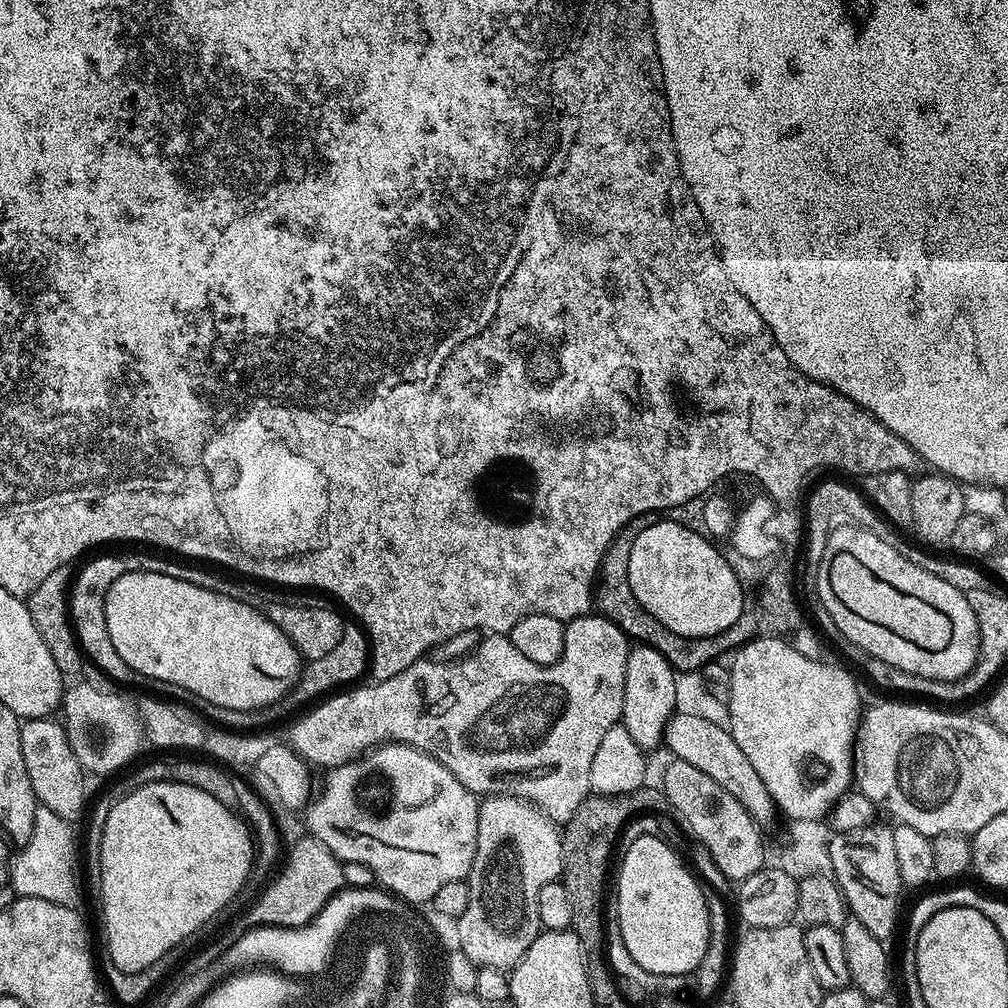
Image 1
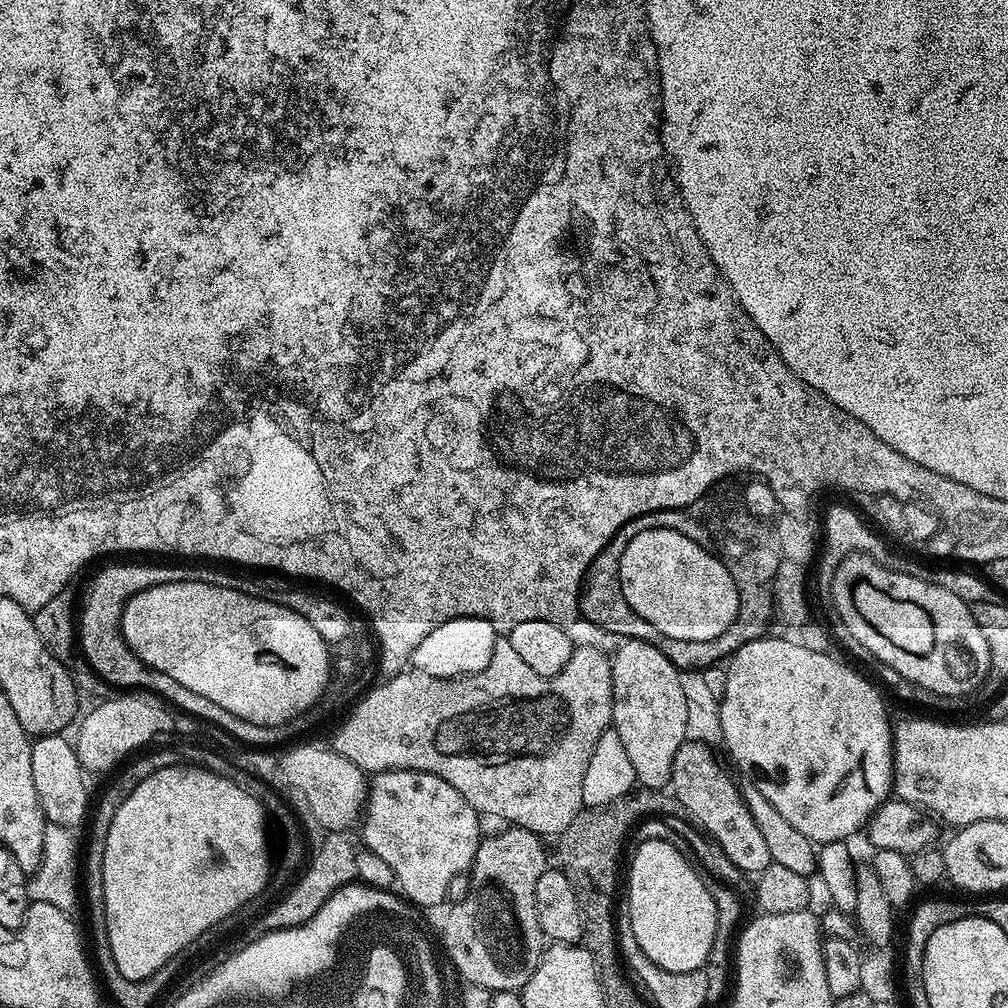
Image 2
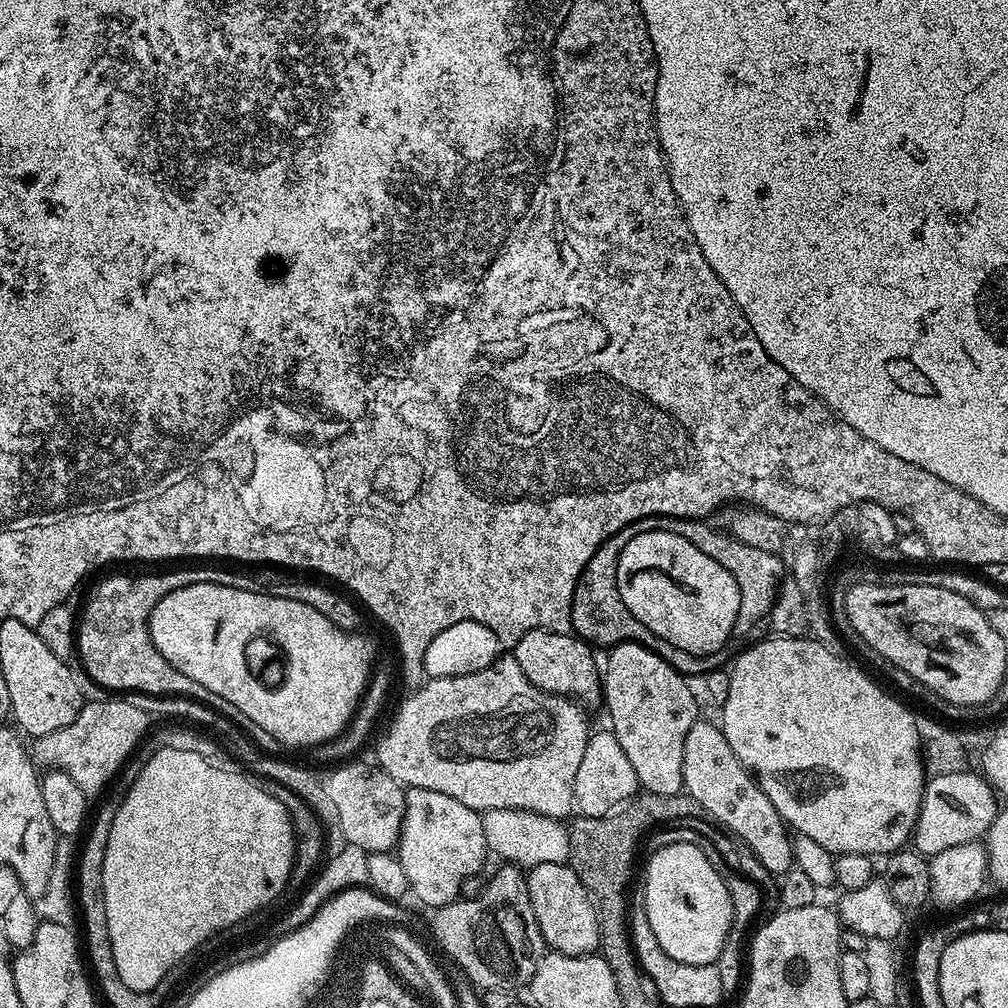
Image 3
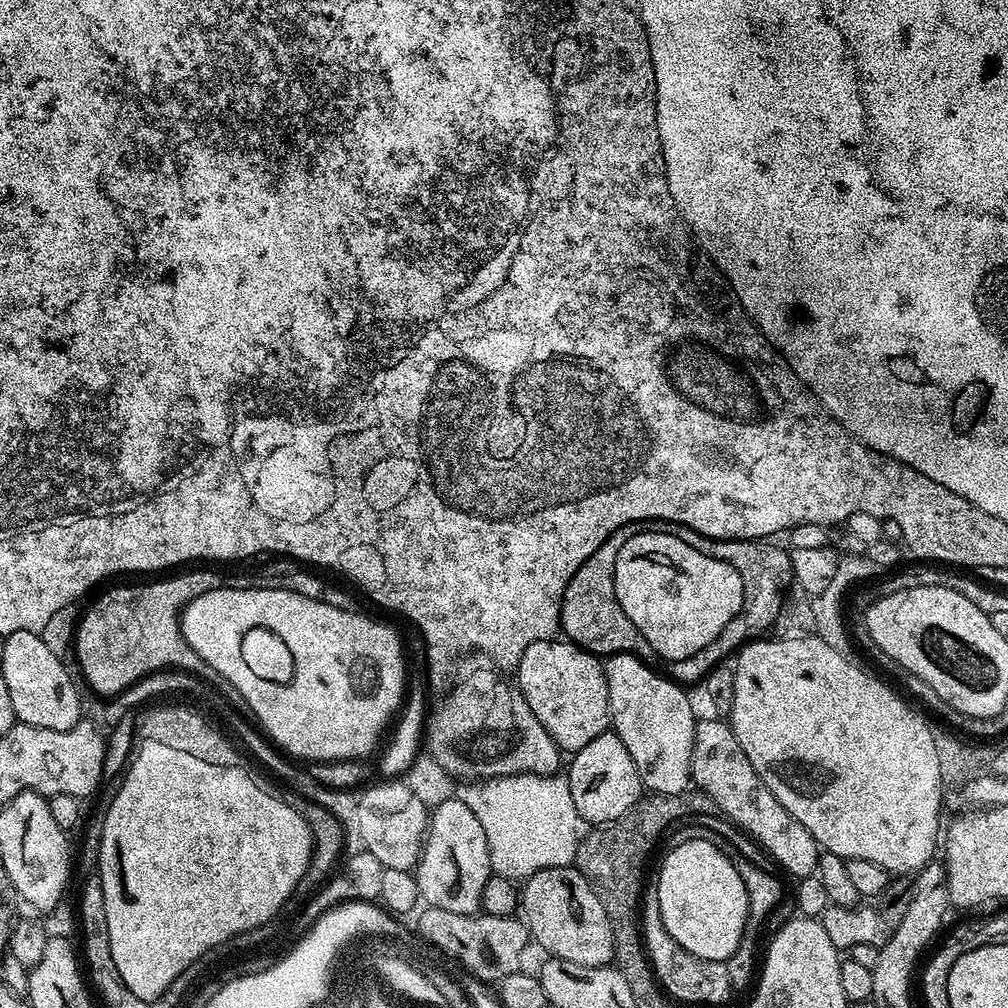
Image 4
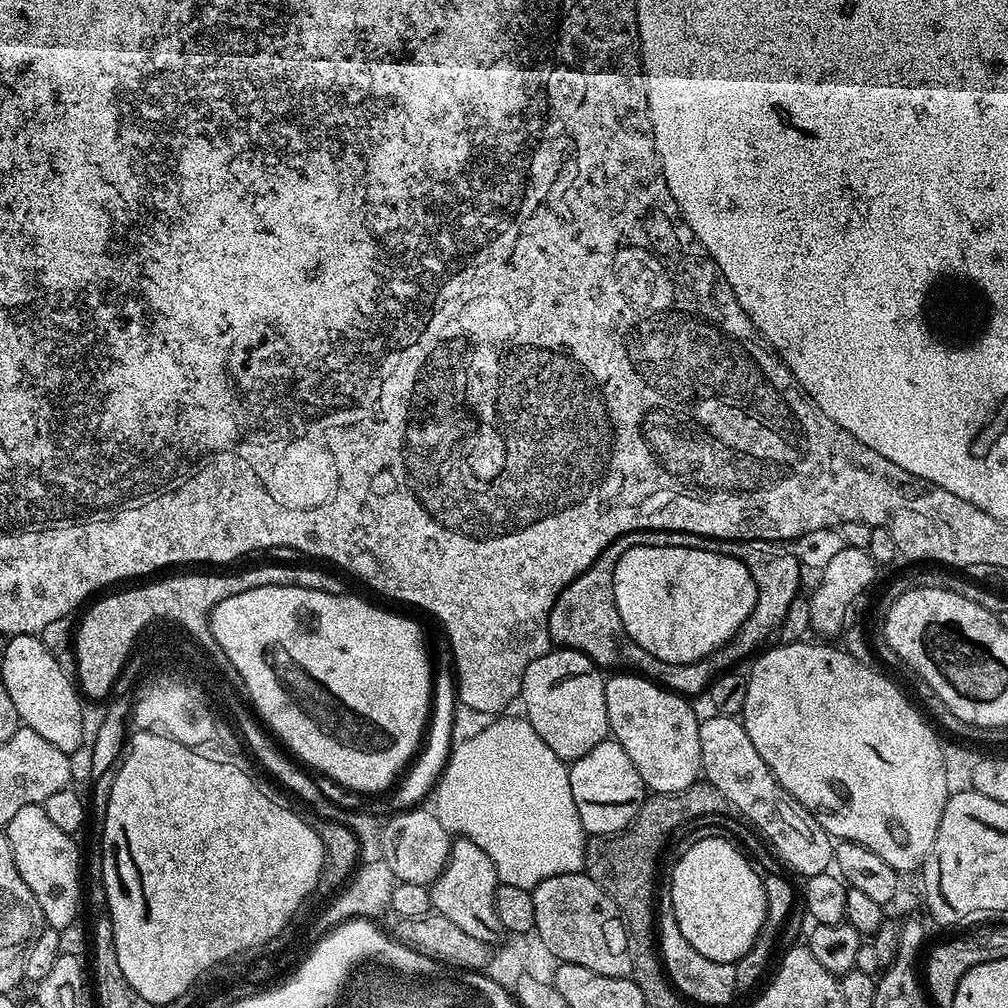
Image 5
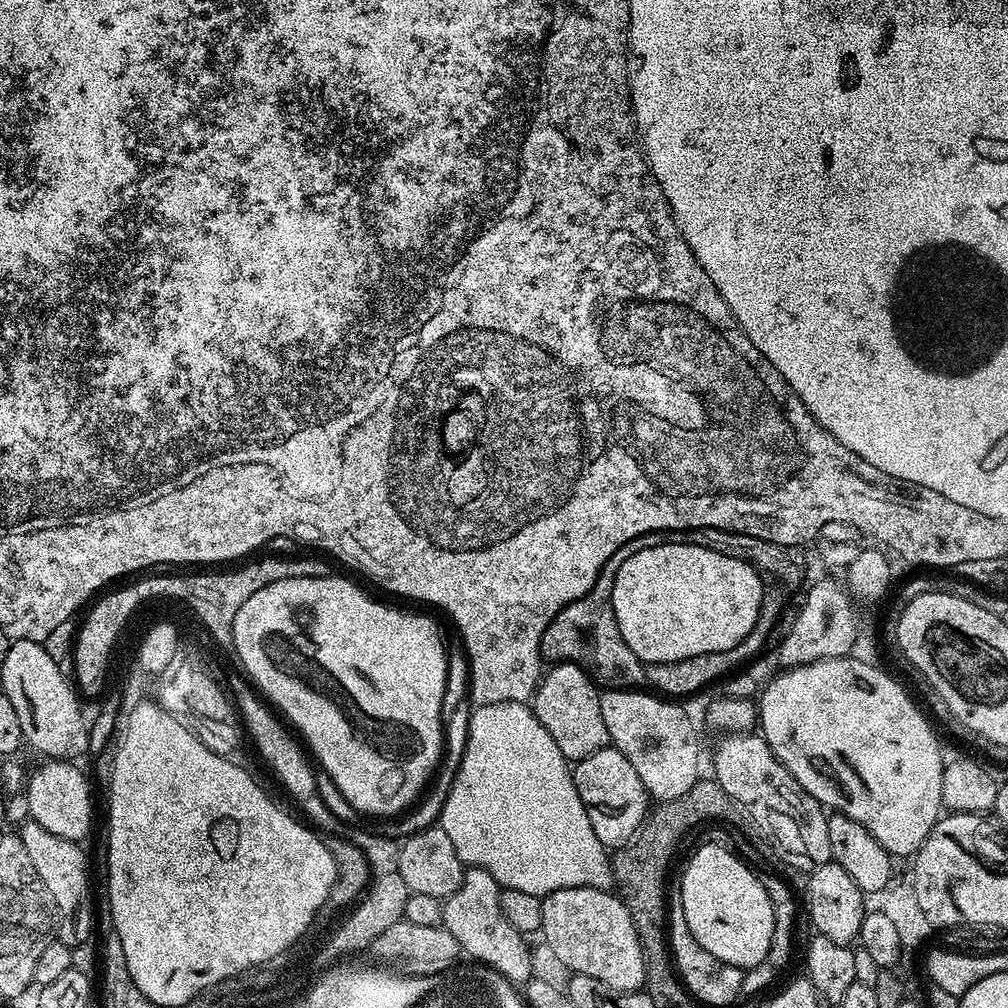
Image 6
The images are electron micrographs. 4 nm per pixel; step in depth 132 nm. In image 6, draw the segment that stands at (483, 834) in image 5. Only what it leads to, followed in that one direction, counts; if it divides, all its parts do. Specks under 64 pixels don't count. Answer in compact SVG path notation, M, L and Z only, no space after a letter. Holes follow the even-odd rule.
M482 704L469 715L468 718L468 745L464 747L464 757L456 780L448 792L444 809L440 811L438 827L446 830L450 843L454 846L454 854L468 868L481 868L489 872L500 883L501 888L510 890L526 890L526 894L534 894L541 898L548 896L554 890L563 888L603 888L613 887L612 861L609 849L602 842L598 842L598 834L594 834L594 826L590 826L590 818L582 806L582 798L572 781L572 768L569 761L565 760L562 750L550 738L546 726L538 722L536 713L528 704Z

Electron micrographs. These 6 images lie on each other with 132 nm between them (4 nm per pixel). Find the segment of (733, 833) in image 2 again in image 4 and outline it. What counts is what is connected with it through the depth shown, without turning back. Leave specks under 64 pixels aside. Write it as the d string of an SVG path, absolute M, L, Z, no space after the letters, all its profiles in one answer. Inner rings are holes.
M697 720L692 751L691 783L716 804L716 812L725 812L744 832L749 832L790 875L803 878L815 873L822 851L819 844L770 794L760 775L750 766L746 750L738 742L731 723L723 720Z

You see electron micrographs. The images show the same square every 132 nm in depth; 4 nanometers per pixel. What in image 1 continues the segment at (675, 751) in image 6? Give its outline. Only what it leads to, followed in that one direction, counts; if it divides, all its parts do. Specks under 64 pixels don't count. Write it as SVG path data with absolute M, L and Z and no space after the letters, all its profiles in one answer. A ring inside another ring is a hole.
M636 646L628 653L626 686L620 719L634 742L645 750L660 748L668 720L676 711L676 672L654 648Z

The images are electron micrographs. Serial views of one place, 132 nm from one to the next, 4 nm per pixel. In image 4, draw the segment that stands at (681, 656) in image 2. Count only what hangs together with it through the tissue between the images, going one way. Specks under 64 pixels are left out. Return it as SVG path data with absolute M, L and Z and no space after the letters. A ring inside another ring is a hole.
M639 520L619 527L578 568L578 573L571 578L567 584L566 592L563 594L563 602L560 607L561 631L571 643L576 643L578 640L588 640L588 644L583 647L584 649L592 651L596 644L600 644L600 648L604 648L605 652L608 651L608 612L612 612L612 608L604 608L604 612L600 612L600 616L592 616L592 620L588 620L588 616L580 616L580 604L620 604L617 591L614 590L613 580L614 565L618 560L618 553L632 537L648 533L650 528L664 528L664 520Z

